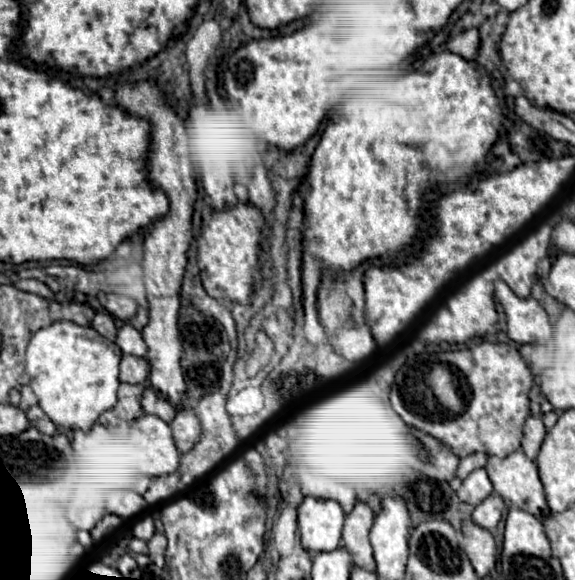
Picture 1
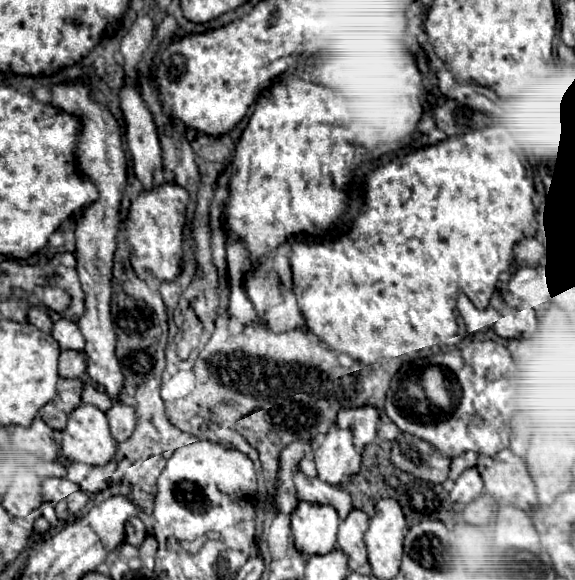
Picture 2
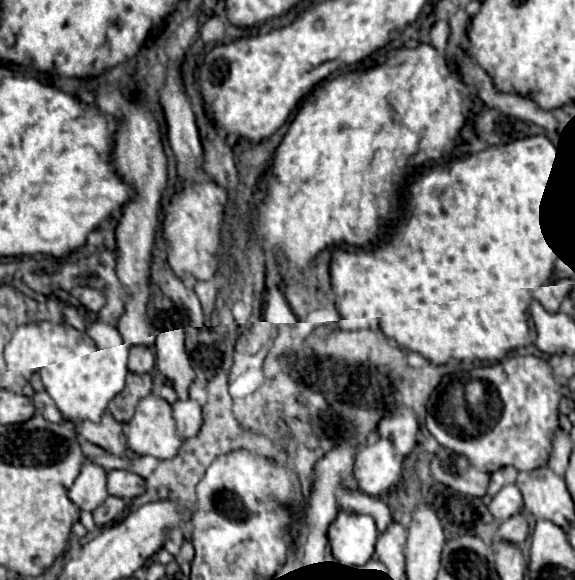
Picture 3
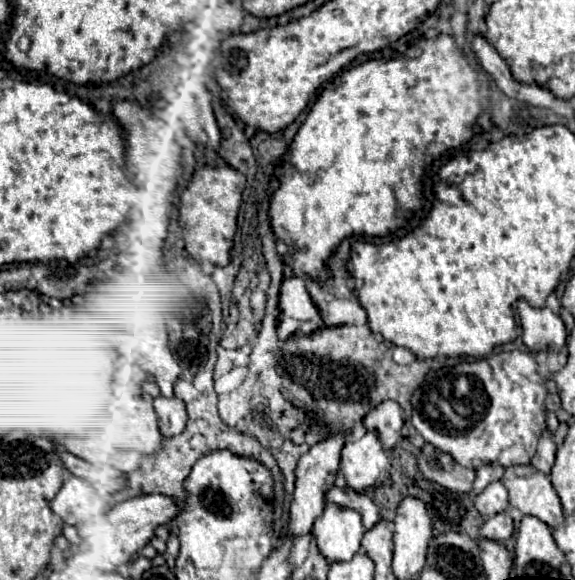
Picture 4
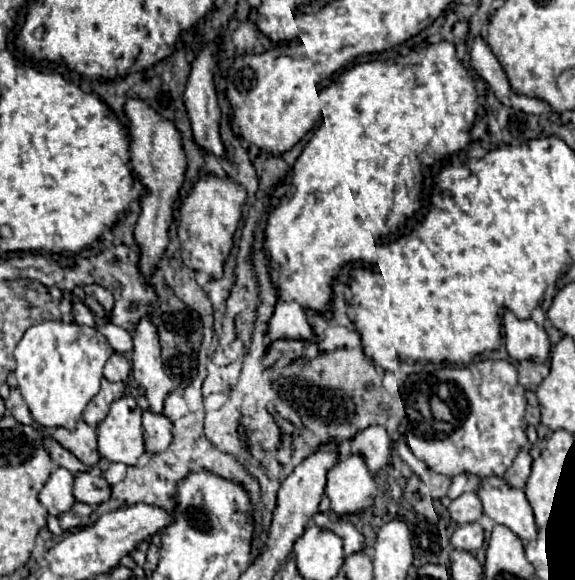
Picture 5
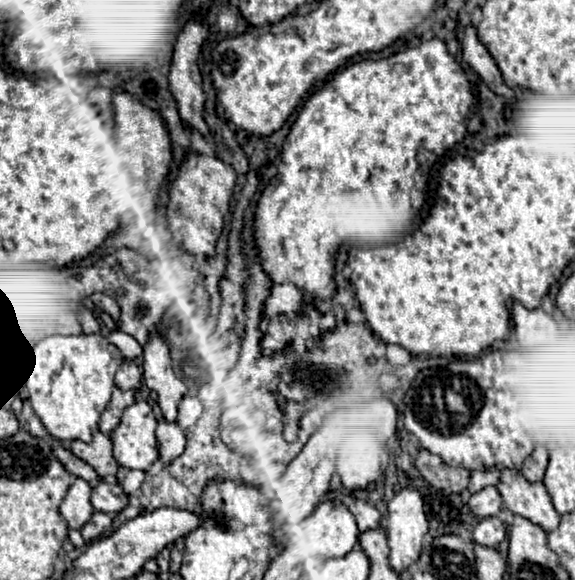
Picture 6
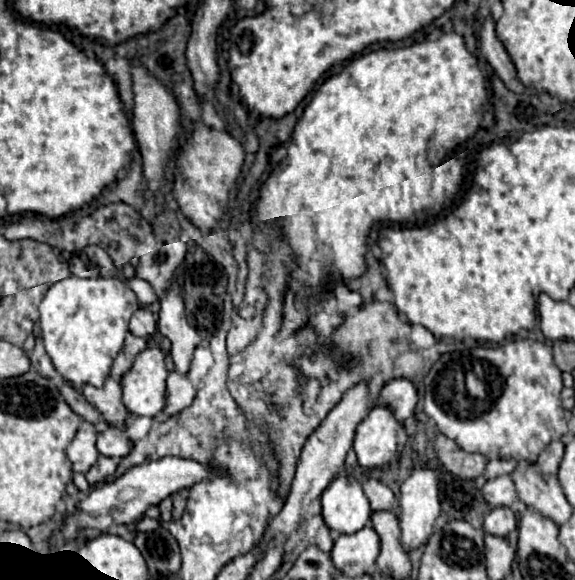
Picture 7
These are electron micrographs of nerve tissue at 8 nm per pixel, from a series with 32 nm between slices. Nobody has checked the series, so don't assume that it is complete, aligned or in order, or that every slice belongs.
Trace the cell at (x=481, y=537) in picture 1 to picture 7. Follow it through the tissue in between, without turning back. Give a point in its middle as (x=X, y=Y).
(x=500, y=557)

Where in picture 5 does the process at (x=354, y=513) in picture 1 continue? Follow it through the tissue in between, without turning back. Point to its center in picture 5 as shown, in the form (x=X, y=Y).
(x=358, y=566)

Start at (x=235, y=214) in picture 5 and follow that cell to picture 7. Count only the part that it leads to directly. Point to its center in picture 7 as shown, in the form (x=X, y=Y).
(x=205, y=171)

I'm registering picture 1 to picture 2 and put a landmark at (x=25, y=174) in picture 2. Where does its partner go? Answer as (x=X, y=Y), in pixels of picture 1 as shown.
(x=92, y=180)

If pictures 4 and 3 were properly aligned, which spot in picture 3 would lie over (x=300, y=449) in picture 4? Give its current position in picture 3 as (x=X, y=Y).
(x=315, y=454)

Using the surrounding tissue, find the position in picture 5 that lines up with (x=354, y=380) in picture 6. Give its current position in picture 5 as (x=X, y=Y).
(x=350, y=405)

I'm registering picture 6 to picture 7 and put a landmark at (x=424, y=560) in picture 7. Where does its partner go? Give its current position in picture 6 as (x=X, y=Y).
(x=415, y=578)

